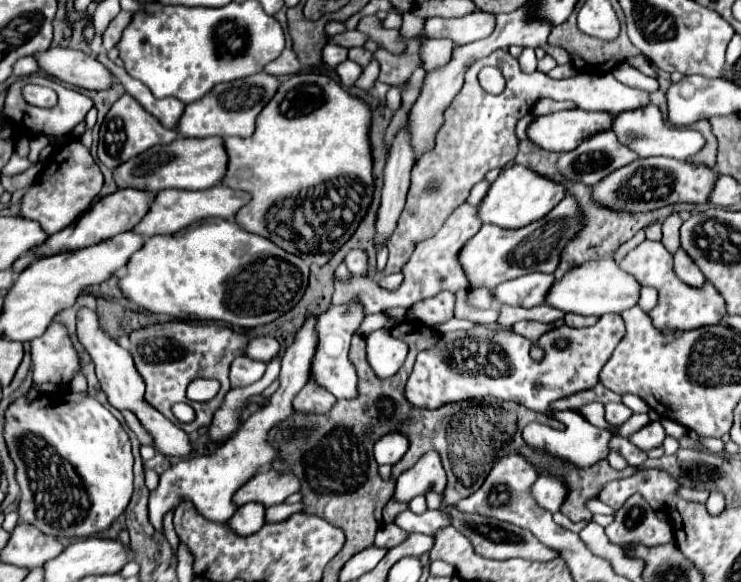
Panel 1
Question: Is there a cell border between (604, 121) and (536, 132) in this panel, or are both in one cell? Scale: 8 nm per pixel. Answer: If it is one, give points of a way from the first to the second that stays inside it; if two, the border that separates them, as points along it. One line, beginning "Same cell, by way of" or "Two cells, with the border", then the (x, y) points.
Same cell, by way of (570, 127)

